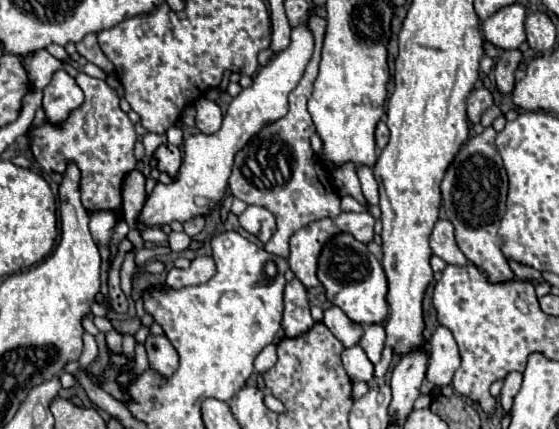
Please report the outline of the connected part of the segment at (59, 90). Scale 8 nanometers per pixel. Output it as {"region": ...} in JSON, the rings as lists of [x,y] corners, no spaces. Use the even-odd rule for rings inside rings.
{"region":[[[59,70],[53,74],[49,86],[43,90],[43,110],[47,114],[47,120],[57,124],[63,122],[73,108],[77,108],[83,102],[83,92],[75,84],[75,80]]]}

